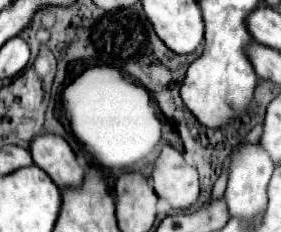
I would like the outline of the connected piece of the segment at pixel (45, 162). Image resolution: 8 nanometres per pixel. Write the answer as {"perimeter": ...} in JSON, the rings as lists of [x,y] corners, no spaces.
{"perimeter":[[[41,134],[31,144],[33,162],[45,170],[57,186],[79,188],[85,180],[85,168],[79,166],[71,146],[55,134]]]}

